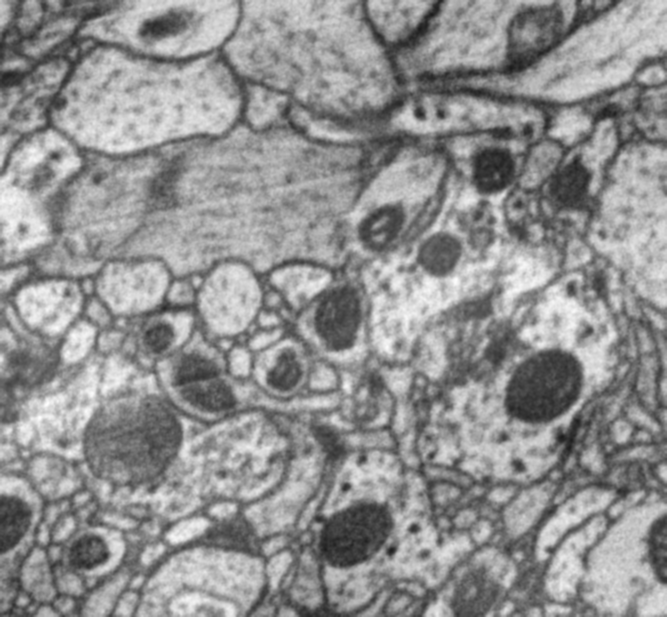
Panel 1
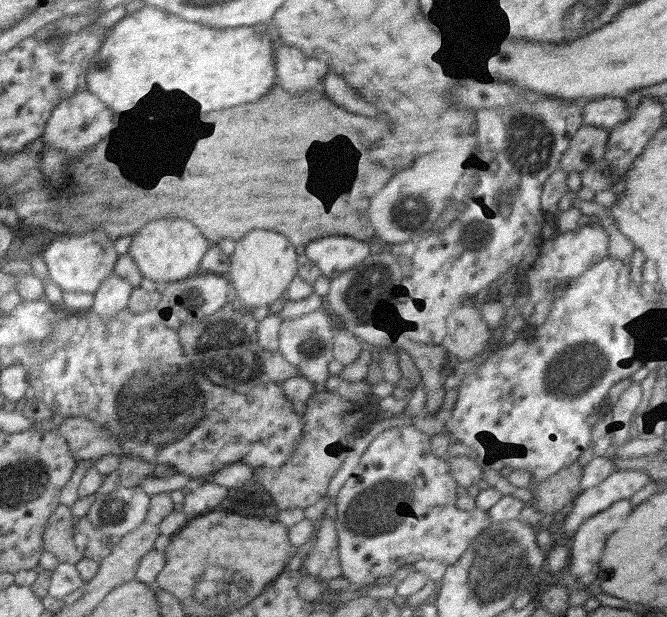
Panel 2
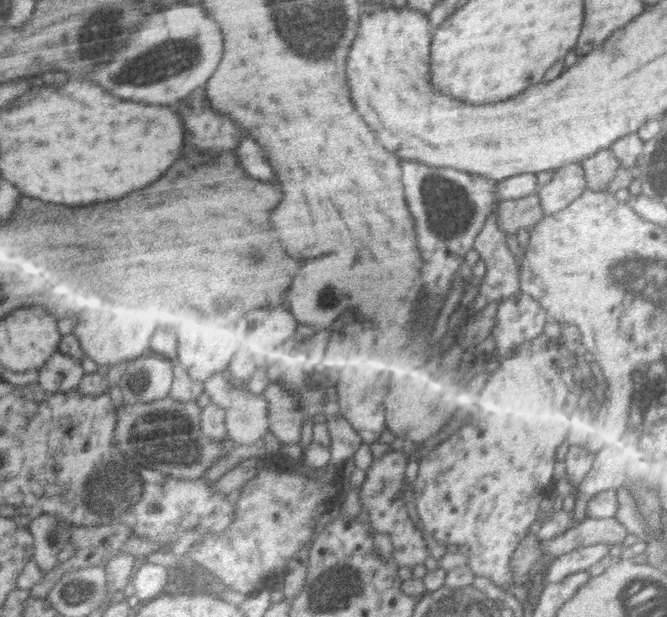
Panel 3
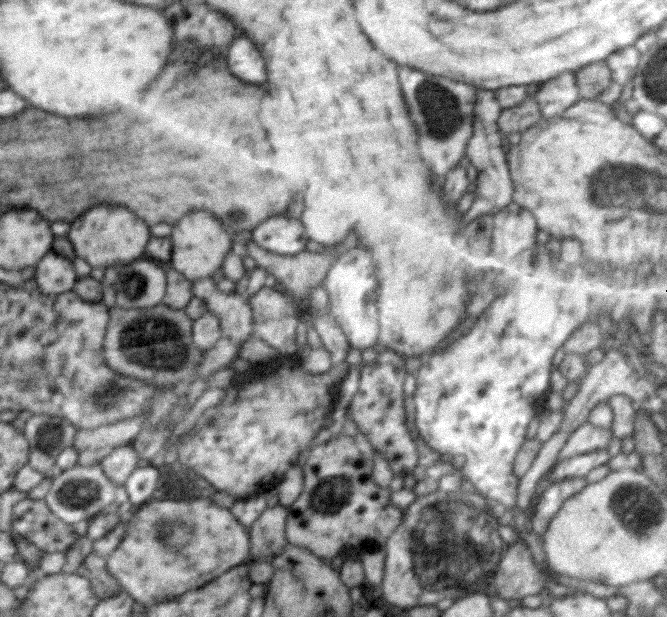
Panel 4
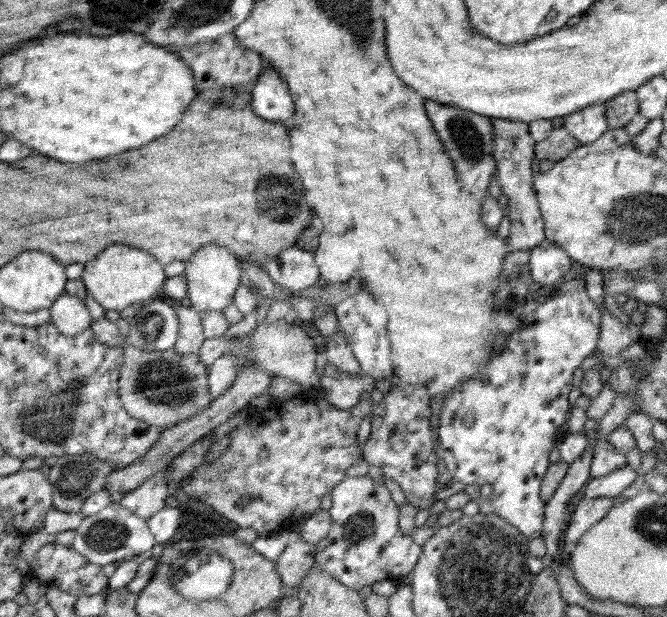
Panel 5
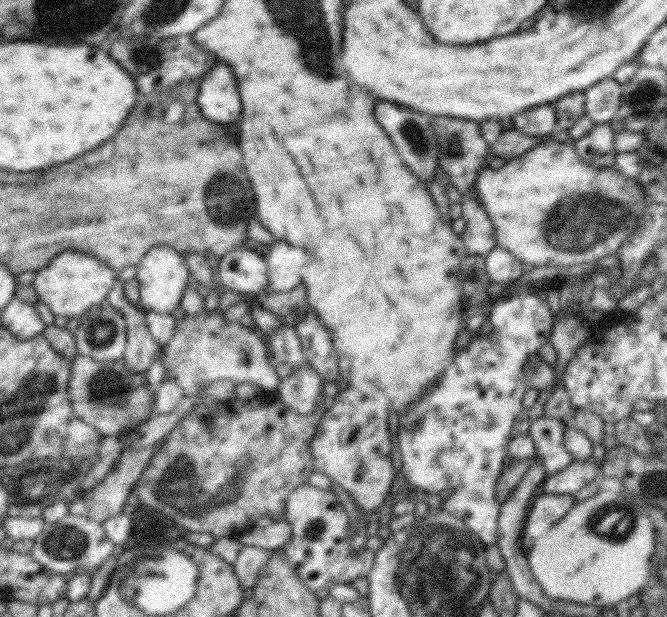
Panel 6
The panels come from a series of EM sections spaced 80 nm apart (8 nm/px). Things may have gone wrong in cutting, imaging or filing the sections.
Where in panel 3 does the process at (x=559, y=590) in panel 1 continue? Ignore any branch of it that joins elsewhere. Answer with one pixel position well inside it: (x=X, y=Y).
(x=555, y=596)

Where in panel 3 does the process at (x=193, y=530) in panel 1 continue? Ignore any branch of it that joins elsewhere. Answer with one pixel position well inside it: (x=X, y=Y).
(x=151, y=578)

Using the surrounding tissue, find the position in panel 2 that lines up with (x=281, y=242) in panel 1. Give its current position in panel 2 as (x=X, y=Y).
(x=319, y=215)

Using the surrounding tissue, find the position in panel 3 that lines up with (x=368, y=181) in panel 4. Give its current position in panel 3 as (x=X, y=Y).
(x=372, y=271)

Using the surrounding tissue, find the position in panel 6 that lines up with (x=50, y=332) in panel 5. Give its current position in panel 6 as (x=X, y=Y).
(x=5, y=341)

